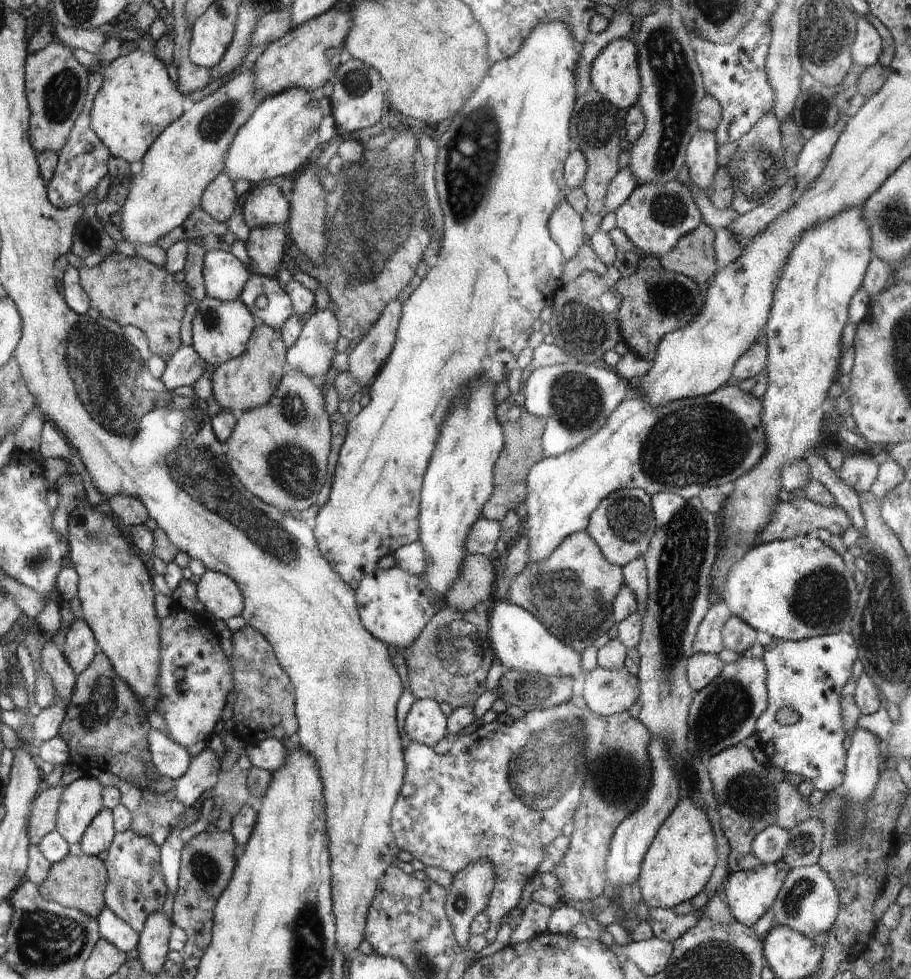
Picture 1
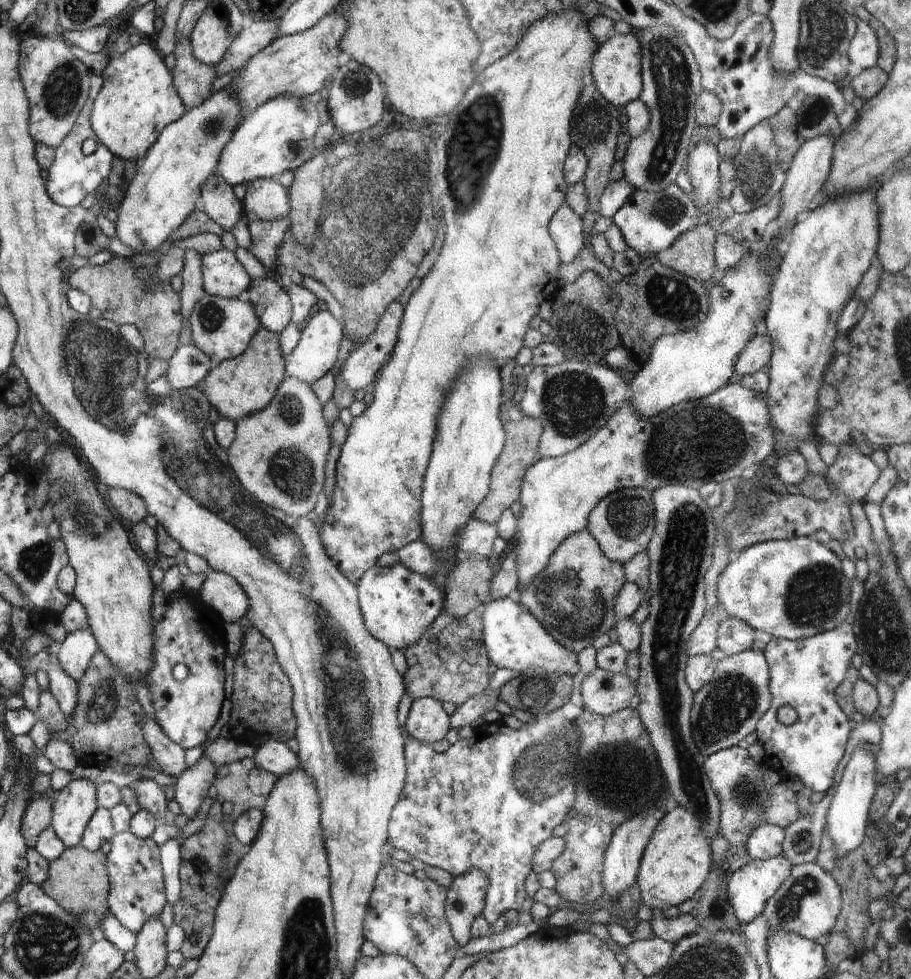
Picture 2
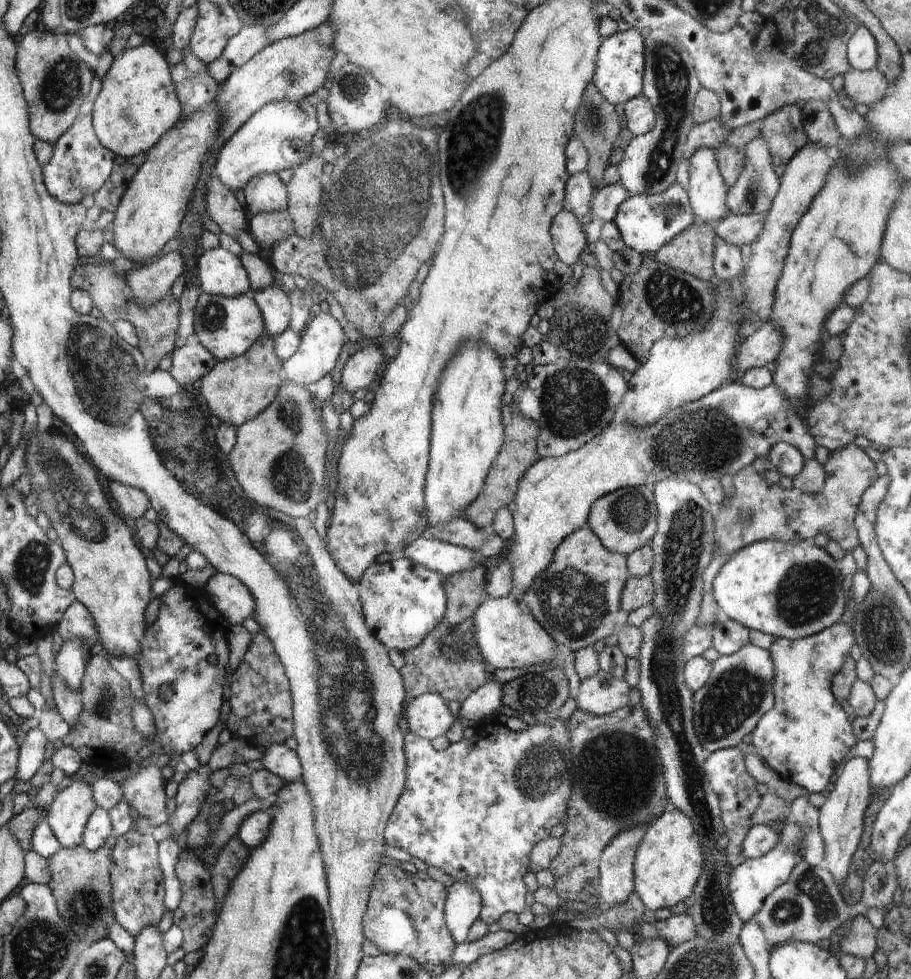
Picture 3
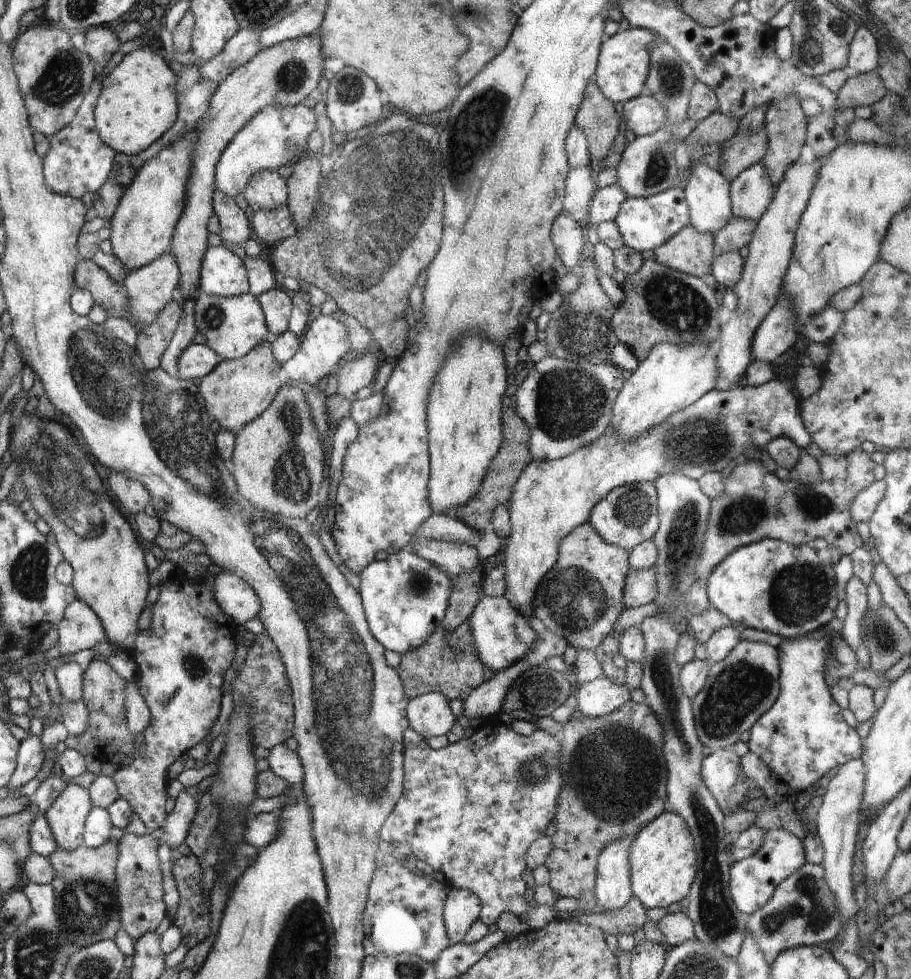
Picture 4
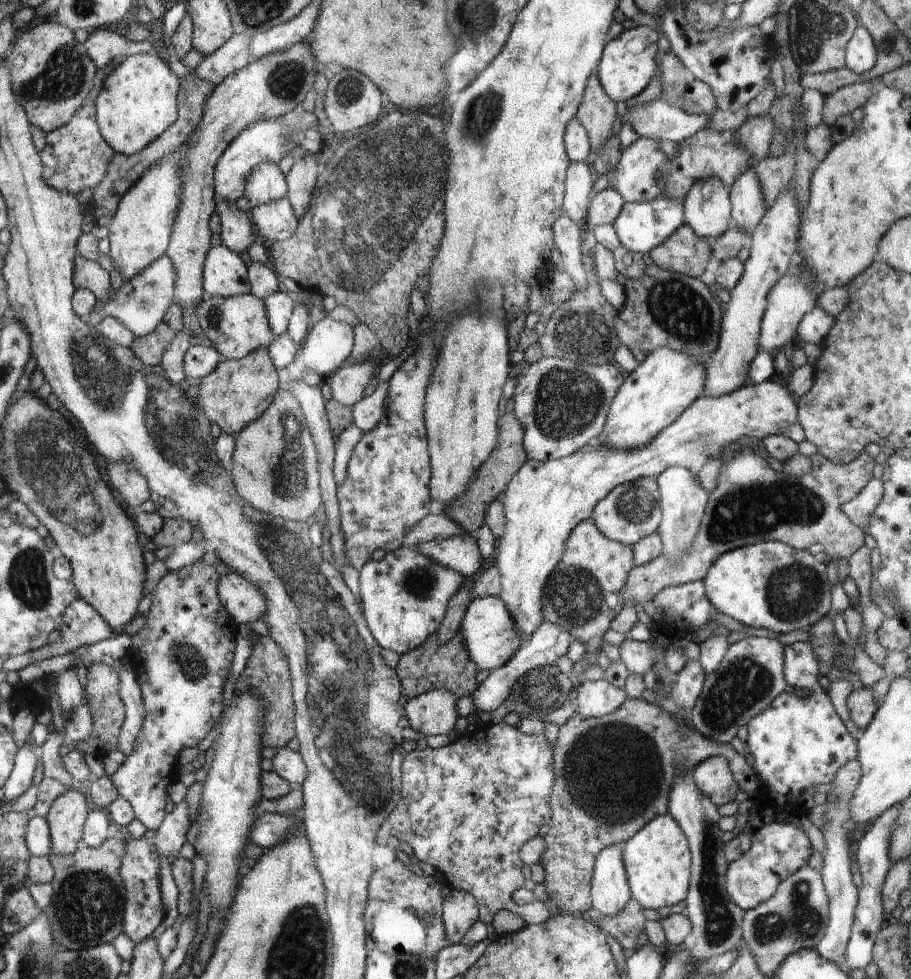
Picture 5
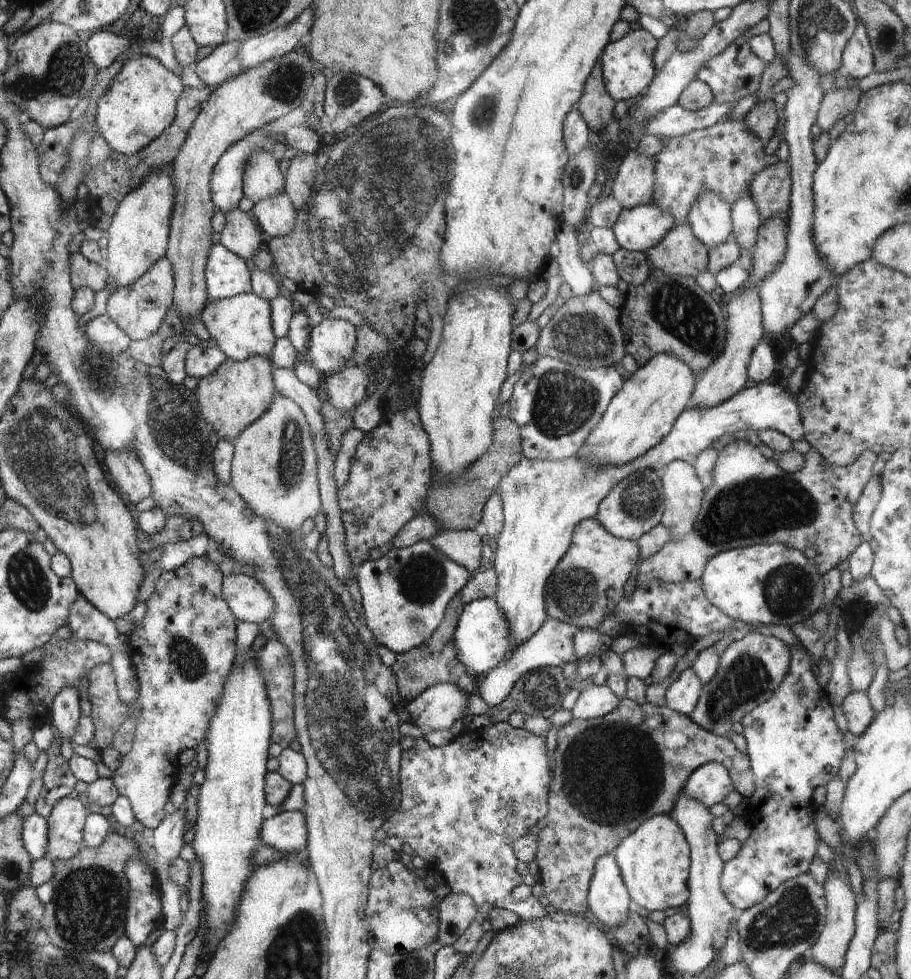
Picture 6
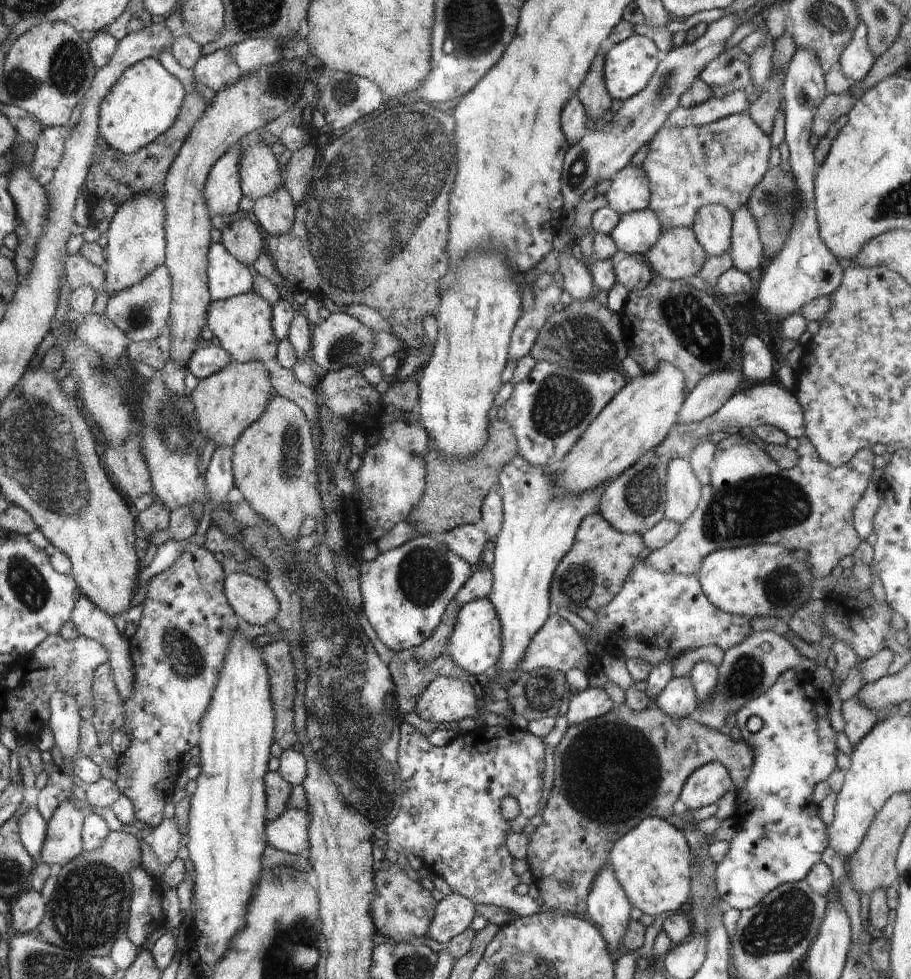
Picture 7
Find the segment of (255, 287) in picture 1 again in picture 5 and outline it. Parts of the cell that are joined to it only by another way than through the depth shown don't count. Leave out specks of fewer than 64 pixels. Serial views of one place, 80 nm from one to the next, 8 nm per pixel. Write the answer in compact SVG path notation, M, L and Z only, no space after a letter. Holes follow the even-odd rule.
M281 289L264 298L263 302L267 304L268 319L275 338L287 333L287 327L297 299L285 289Z

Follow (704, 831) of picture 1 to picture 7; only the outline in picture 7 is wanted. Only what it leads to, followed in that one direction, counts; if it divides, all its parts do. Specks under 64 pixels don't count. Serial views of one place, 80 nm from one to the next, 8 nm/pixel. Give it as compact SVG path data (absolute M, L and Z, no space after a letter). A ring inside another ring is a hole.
M646 817L632 830L629 830L622 838L619 838L612 847L609 854L610 864L617 874L618 882L624 889L633 907L642 910L643 914L650 914L661 919L667 914L676 912L678 908L691 897L691 848L682 830L675 827L670 819L658 817Z

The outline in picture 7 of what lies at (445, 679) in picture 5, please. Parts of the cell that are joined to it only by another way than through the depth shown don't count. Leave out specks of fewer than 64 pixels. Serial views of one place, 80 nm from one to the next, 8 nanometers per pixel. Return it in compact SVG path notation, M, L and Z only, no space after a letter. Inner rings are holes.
M413 649L395 652L389 663L389 671L396 685L397 708L402 721L404 721L403 714L415 710L421 694L438 676L468 681L476 689L482 684L481 678L468 675L454 664L447 653L427 662L419 661Z

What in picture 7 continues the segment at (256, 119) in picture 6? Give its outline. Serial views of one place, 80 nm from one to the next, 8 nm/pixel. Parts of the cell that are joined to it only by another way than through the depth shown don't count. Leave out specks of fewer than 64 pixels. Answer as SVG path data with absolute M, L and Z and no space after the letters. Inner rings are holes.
M287 55L269 67L242 76L236 84L219 90L191 130L162 184L167 212L165 265L172 281L170 328L167 332L172 340L168 354L175 363L186 365L198 346L196 338L207 323L206 312L211 306L208 294L210 279L206 278L206 266L209 265L212 244L210 230L214 226L205 202L207 178L219 158L238 145L242 138L252 130L265 130L269 122L275 121L283 112L290 111L296 102L300 102L302 88L305 88L308 80L309 70L302 59Z

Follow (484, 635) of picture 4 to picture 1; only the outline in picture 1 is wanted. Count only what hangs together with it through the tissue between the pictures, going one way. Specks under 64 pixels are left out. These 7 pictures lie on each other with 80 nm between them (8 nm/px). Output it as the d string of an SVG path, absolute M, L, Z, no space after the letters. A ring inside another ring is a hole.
M506 599L492 602L488 636L492 641L495 658L510 670L542 673L551 677L570 677L574 680L584 672L581 653L557 639L528 611Z

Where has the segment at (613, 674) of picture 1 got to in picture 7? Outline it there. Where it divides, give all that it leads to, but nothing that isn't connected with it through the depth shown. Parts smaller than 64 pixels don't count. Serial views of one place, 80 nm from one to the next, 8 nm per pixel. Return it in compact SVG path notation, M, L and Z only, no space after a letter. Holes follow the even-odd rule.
M586 687L571 698L566 718L570 725L580 724L604 716L614 706L605 689Z

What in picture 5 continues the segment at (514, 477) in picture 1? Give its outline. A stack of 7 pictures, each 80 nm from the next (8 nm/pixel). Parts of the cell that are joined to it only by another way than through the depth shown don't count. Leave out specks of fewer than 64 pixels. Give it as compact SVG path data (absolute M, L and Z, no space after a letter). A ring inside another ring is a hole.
M508 412L498 420L498 439L496 448L488 454L488 458L478 472L470 488L466 490L464 496L454 498L450 504L444 504L443 515L458 524L466 534L476 533L485 524L486 510L492 500L501 497L512 476L520 470L520 466L527 460L526 452L522 446L524 439L524 428L520 422L514 418L513 412Z

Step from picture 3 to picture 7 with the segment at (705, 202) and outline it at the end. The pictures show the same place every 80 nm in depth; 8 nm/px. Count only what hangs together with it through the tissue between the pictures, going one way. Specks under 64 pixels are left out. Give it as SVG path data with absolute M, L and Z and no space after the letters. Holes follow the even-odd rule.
M705 204L695 214L691 229L708 257L731 248L732 215L724 205Z

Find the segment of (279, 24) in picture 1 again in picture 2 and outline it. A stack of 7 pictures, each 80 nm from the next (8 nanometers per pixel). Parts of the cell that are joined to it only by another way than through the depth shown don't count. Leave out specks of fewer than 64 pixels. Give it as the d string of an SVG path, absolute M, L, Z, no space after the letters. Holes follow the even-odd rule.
M279 20L246 22L242 32L232 42L226 56L216 67L218 75L224 75L244 66L247 60L266 49L279 34Z

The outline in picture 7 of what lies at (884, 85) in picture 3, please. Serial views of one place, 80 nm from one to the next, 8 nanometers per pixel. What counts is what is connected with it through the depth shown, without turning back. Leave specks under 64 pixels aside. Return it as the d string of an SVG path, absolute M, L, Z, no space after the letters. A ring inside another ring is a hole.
M849 91L844 94L827 93L814 115L812 134L818 138L826 135L831 124L837 122L842 114L849 114L857 99Z

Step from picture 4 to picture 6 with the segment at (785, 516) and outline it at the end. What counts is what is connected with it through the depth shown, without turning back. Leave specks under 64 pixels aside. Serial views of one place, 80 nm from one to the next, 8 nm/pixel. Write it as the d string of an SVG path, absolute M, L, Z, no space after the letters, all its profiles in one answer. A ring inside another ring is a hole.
M736 438L726 445L722 451L717 451L718 459L714 464L714 482L704 490L702 506L696 522L682 538L671 540L656 554L646 558L636 570L636 583L646 586L652 580L662 582L686 582L686 580L699 580L704 573L708 560L720 552L753 545L784 544L792 549L804 553L810 546L816 546L817 557L812 560L818 572L824 575L832 568L850 557L850 554L862 544L862 536L856 530L852 514L856 502L860 499L864 486L872 477L873 464L877 455L867 449L860 454L849 466L832 466L824 458L810 448L803 455L804 465L794 473L785 473L775 461L768 460L756 446Z

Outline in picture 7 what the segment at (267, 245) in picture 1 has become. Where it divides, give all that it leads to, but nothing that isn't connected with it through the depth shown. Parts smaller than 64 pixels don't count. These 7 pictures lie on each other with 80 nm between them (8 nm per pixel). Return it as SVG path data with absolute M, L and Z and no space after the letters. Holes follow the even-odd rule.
M284 189L255 200L251 215L264 227L266 236L291 232L295 222L295 201Z

